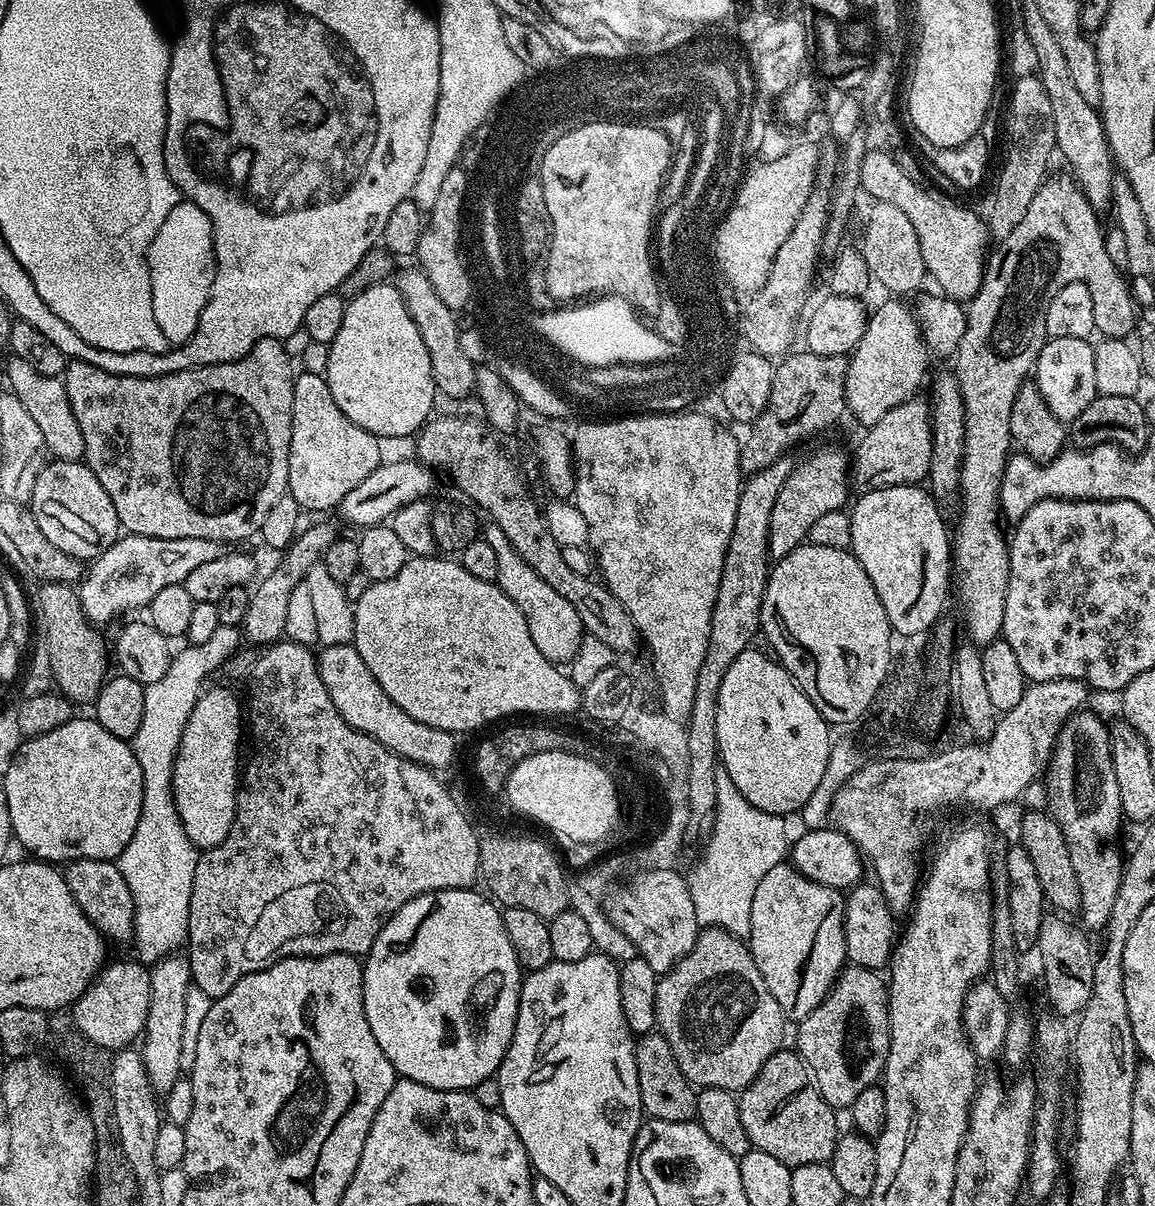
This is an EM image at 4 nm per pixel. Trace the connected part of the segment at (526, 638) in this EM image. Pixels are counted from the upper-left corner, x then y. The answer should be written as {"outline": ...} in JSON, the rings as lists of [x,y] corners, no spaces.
{"outline":[[[443,555],[434,556],[412,556],[408,558],[402,570],[392,578],[384,581],[373,580],[367,585],[369,588],[354,600],[356,613],[354,614],[354,643],[358,654],[362,654],[362,662],[370,666],[370,674],[378,678],[382,690],[396,703],[410,718],[422,722],[426,726],[441,728],[453,734],[460,732],[472,732],[491,720],[500,720],[503,716],[512,716],[515,712],[572,712],[581,707],[582,692],[572,680],[567,671],[561,670],[557,665],[552,664],[542,653],[538,646],[534,646],[534,638],[530,638],[530,626],[526,622],[524,612],[518,610],[510,598],[494,582],[482,582],[482,578],[474,578],[470,570],[466,570],[459,562],[452,558],[445,558]]]}

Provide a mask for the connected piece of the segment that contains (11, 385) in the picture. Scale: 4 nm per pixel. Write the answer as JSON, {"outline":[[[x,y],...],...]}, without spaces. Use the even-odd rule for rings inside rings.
{"outline":[[[9,355],[8,365],[4,372],[8,375],[7,387],[26,406],[26,410],[34,417],[38,431],[42,433],[42,442],[48,448],[49,457],[58,460],[83,461],[84,443],[82,429],[78,427],[78,418],[74,418],[74,410],[70,410],[70,398],[66,398],[66,386],[58,376],[37,374],[22,358]]]}

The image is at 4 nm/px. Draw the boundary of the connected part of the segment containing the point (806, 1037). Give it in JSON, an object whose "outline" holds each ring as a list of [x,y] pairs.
{"outline":[[[848,966],[836,977],[836,983],[826,994],[817,1008],[810,1010],[805,1020],[799,1021],[796,1032],[795,1051],[800,1053],[815,1080],[822,1098],[837,1110],[851,1109],[854,1098],[862,1094],[871,1084],[877,1083],[884,1075],[884,1063],[890,1050],[888,1029],[888,989],[881,973],[871,968]]]}

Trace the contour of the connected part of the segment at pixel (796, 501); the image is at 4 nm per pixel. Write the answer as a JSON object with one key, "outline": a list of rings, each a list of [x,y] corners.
{"outline":[[[820,448],[801,464],[797,463],[786,482],[782,482],[782,490],[778,490],[778,498],[774,498],[774,510],[770,510],[769,557],[773,561],[781,560],[805,543],[816,519],[822,518],[822,514],[839,512],[849,503],[848,488],[850,492],[850,456],[840,448]]]}

